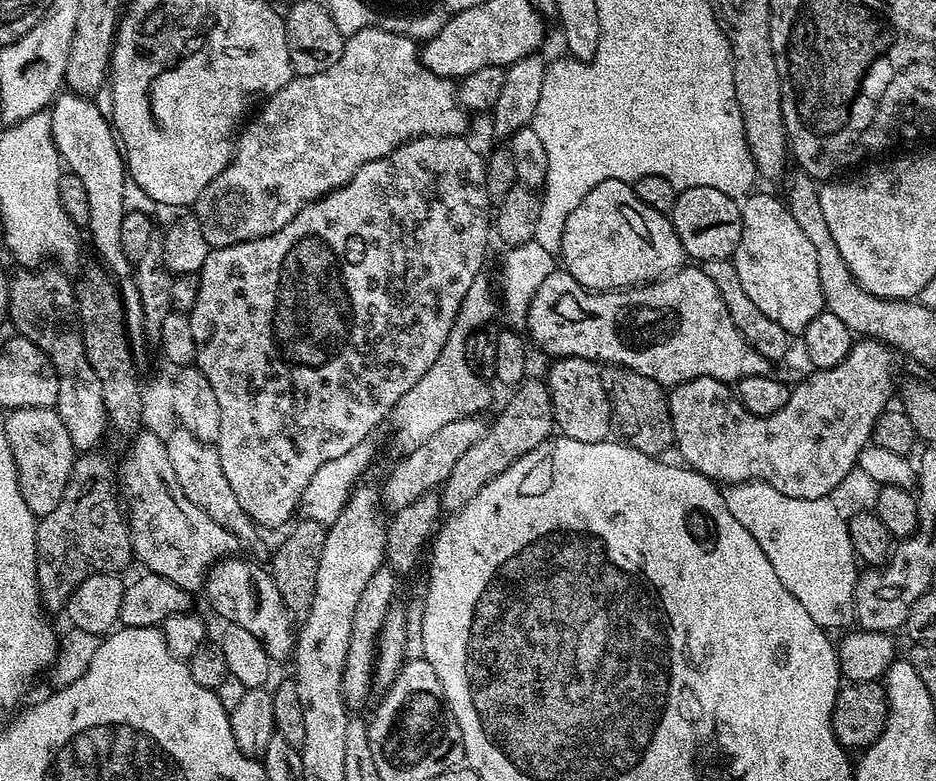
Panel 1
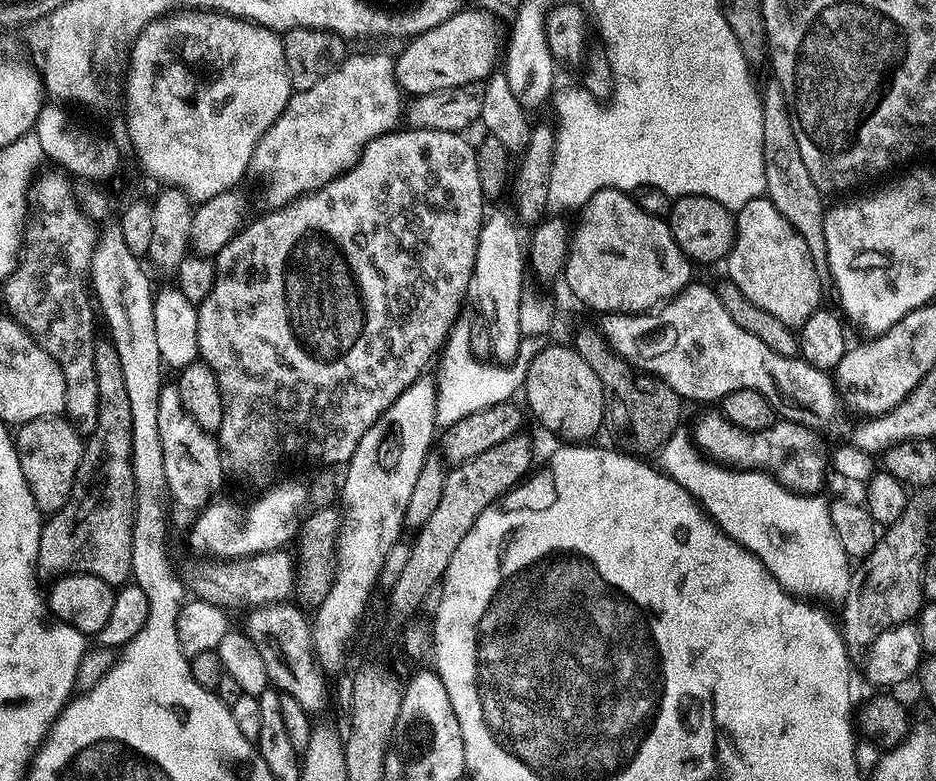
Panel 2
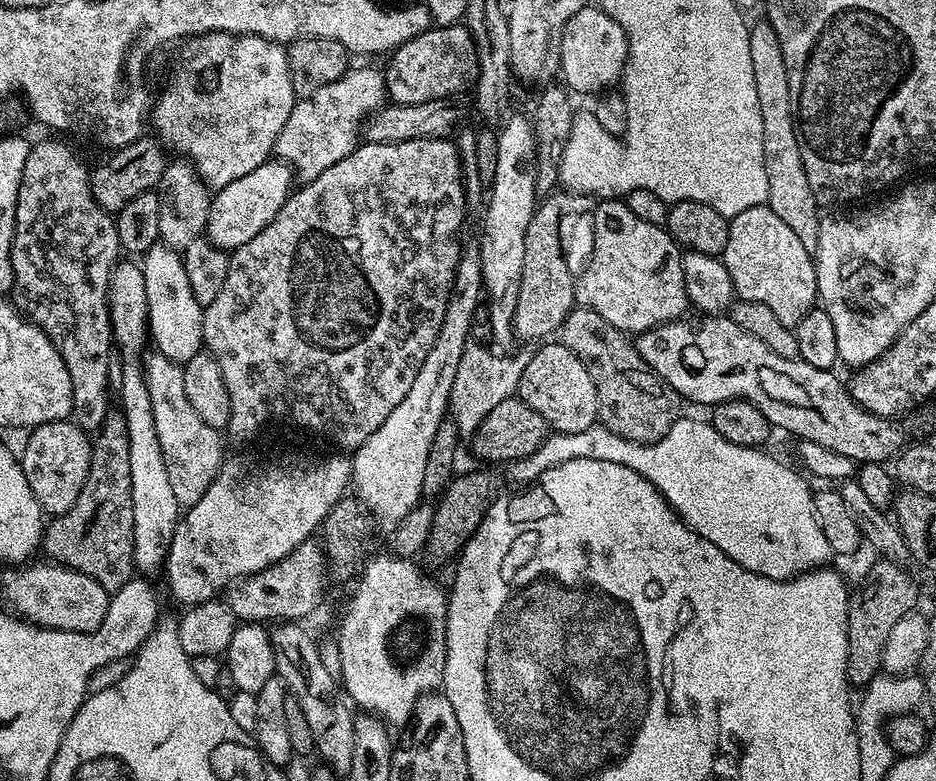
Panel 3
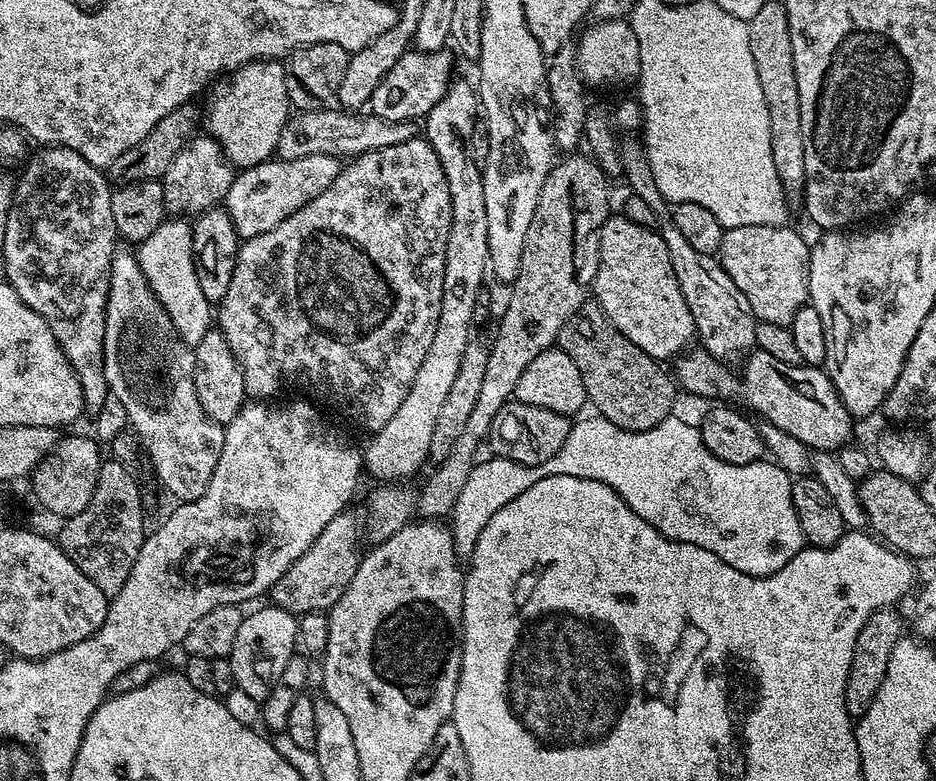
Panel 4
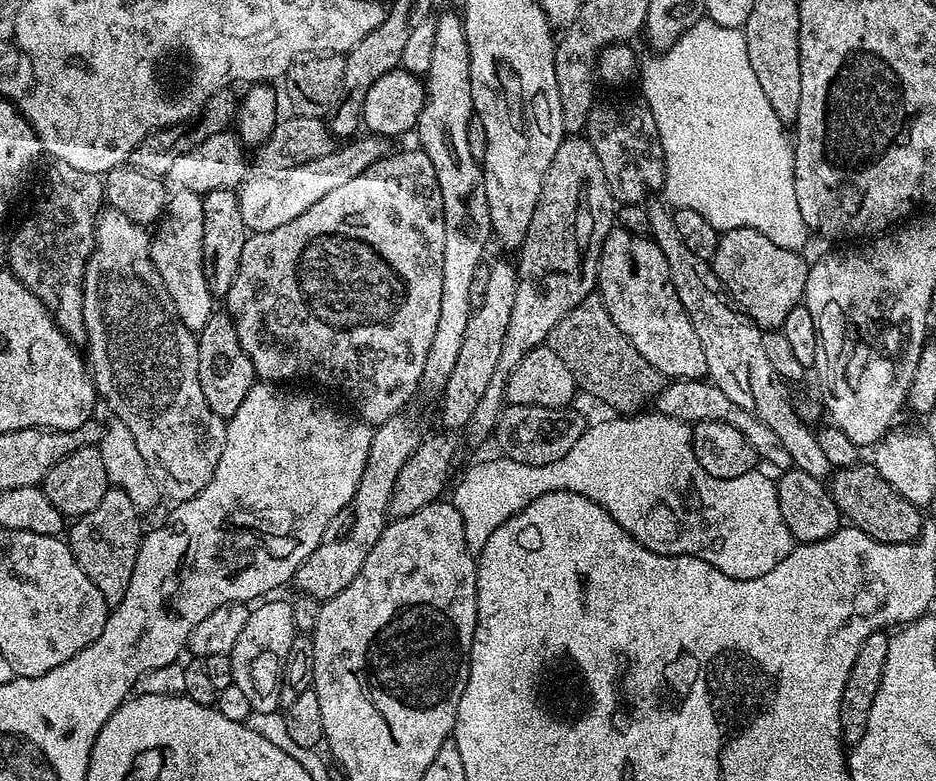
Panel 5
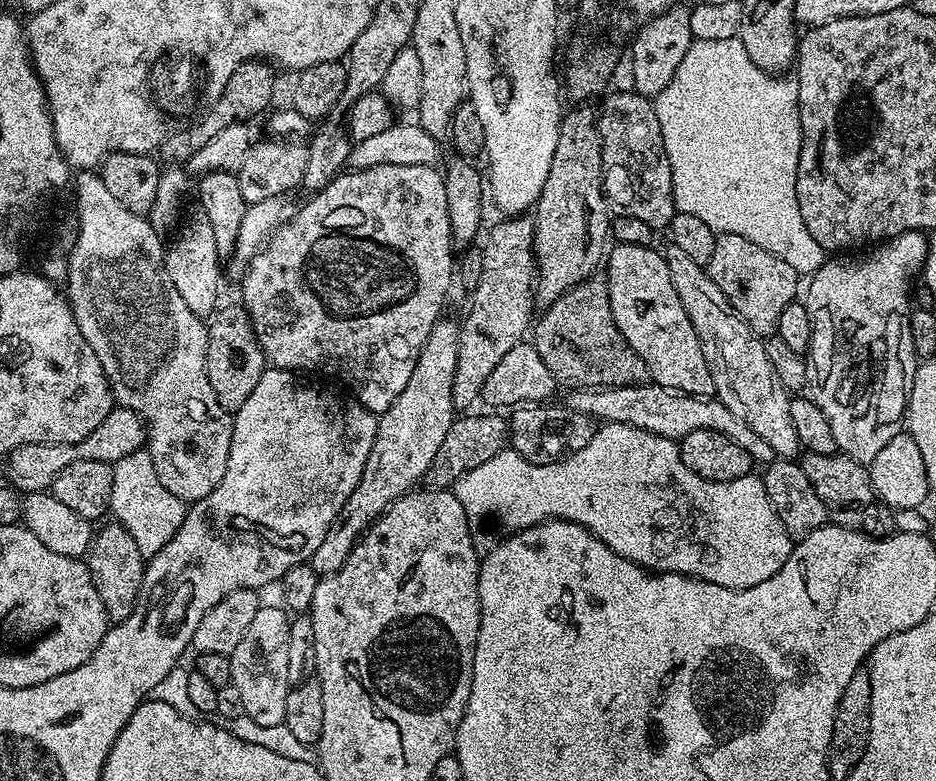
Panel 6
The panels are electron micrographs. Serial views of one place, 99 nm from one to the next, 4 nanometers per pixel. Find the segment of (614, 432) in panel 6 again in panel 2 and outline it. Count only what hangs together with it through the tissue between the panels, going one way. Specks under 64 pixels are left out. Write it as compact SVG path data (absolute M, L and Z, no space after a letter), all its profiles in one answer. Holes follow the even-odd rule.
M678 430L665 442L662 449L662 457L664 456L663 471L674 482L678 482L678 486L685 488L688 493L696 501L701 508L711 516L712 521L721 528L730 538L734 538L736 542L741 544L743 548L750 550L755 556L764 563L766 570L777 582L784 587L787 592L791 592L797 598L803 598L808 602L824 602L820 600L829 600L830 603L839 605L850 590L850 582L852 581L853 569L850 567L850 557L846 554L846 550L842 550L842 542L838 542L838 534L834 530L834 526L830 522L830 510L828 509L829 501L823 500L820 494L801 494L799 492L791 492L789 488L783 488L774 476L769 476L767 472L757 472L755 470L737 470L729 468L723 464L716 463L715 460L709 460L699 448L696 447L691 435L687 431Z

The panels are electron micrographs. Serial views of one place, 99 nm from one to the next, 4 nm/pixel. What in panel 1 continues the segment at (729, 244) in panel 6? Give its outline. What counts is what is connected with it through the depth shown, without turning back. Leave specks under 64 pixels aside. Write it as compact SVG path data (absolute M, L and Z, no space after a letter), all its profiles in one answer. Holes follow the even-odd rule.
M753 191L743 197L740 204L742 238L738 242L736 253L730 259L738 270L738 279L742 281L742 290L746 290L746 298L750 298L754 302L754 306L758 306L758 310L762 310L762 314L766 314L766 318L774 318L774 322L778 322L778 326L782 326L782 330L786 330L790 334L803 334L806 326L810 326L810 322L814 322L814 318L818 318L818 314L825 311L822 285L818 282L818 257L814 254L814 242L810 242L810 238L806 238L806 234L802 234L802 229L798 226L798 222L794 222L794 218L788 212L787 203L779 195L776 195L777 197L771 196L768 192L760 191Z

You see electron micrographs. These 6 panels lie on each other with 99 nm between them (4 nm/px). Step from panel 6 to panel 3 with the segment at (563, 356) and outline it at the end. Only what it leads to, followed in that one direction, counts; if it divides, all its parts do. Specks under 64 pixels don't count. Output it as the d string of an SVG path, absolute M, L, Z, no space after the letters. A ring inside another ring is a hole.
M583 306L573 307L560 326L558 340L571 352L578 354L578 362L582 362L582 366L586 366L586 371L590 373L598 394L599 423L603 424L605 428L609 428L614 434L618 434L630 442L653 444L666 435L676 420L681 419L682 397L641 358L635 343L625 333L610 326L610 322L606 322L606 318L602 318L602 314L594 314L594 310Z

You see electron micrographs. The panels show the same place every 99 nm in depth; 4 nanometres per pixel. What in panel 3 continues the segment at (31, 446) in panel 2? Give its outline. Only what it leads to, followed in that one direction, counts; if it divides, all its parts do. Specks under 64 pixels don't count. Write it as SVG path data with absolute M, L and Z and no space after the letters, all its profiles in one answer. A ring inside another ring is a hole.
M66 419L39 424L27 436L24 453L18 456L26 482L30 482L30 490L34 490L34 498L38 498L38 506L45 514L52 518L66 514L66 510L78 502L78 494L90 470L92 440L89 433Z

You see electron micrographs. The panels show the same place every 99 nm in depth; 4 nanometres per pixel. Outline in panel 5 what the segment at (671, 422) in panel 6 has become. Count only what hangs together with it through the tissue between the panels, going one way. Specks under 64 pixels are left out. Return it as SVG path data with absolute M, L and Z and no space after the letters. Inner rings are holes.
M676 378L671 382L665 383L664 388L654 401L654 408L659 415L669 416L675 420L683 420L685 422L695 422L698 420L730 422L730 426L734 426L742 434L745 434L747 441L754 446L759 459L763 461L765 459L780 472L787 471L791 467L791 456L773 430L768 428L765 422L760 421L754 414L748 413L741 406L738 406L737 403L732 402L722 390L707 379L685 380L683 378Z

